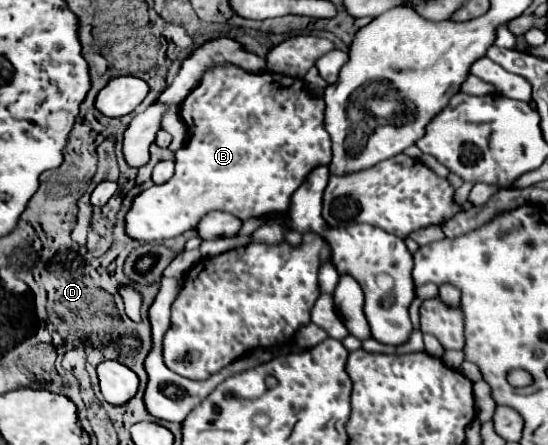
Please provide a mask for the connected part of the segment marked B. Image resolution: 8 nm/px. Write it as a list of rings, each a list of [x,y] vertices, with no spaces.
[[[233,64],[209,66],[199,86],[181,102],[179,116],[187,124],[189,142],[175,152],[175,174],[161,186],[139,194],[127,212],[127,234],[141,242],[167,240],[195,228],[213,210],[235,214],[239,220],[267,214],[287,214],[293,192],[315,166],[331,164],[331,138],[323,122],[325,102],[311,94],[301,78],[275,72],[247,72]]]

